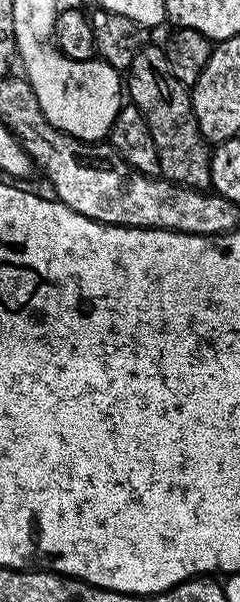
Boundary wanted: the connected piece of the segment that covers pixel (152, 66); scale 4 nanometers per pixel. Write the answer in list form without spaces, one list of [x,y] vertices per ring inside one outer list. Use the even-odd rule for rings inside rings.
[[[160,45],[142,46],[131,60],[127,71],[127,98],[132,105],[139,108],[139,112],[143,112],[143,120],[147,120],[147,128],[151,128],[151,136],[155,140],[155,152],[159,152],[160,173],[164,178],[192,190],[208,191],[211,180],[211,160],[209,159],[211,146],[199,132],[190,87],[175,80],[175,76],[171,72],[171,64],[167,64],[167,56]]]

